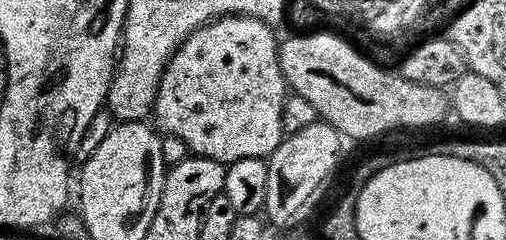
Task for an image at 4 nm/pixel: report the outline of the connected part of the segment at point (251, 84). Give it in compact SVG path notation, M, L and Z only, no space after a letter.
M224 17L199 29L176 52L176 56L168 64L168 69L164 73L164 78L160 84L160 94L156 100L156 112L154 114L154 121L158 126L159 132L181 140L188 148L189 154L197 157L205 157L225 167L234 165L240 160L267 159L271 157L274 151L278 151L278 147L284 142L286 136L284 132L284 106L290 97L290 90L287 81L284 80L284 72L280 66L280 45L272 33L275 33L273 26L266 25L261 21L253 19L253 17Z

